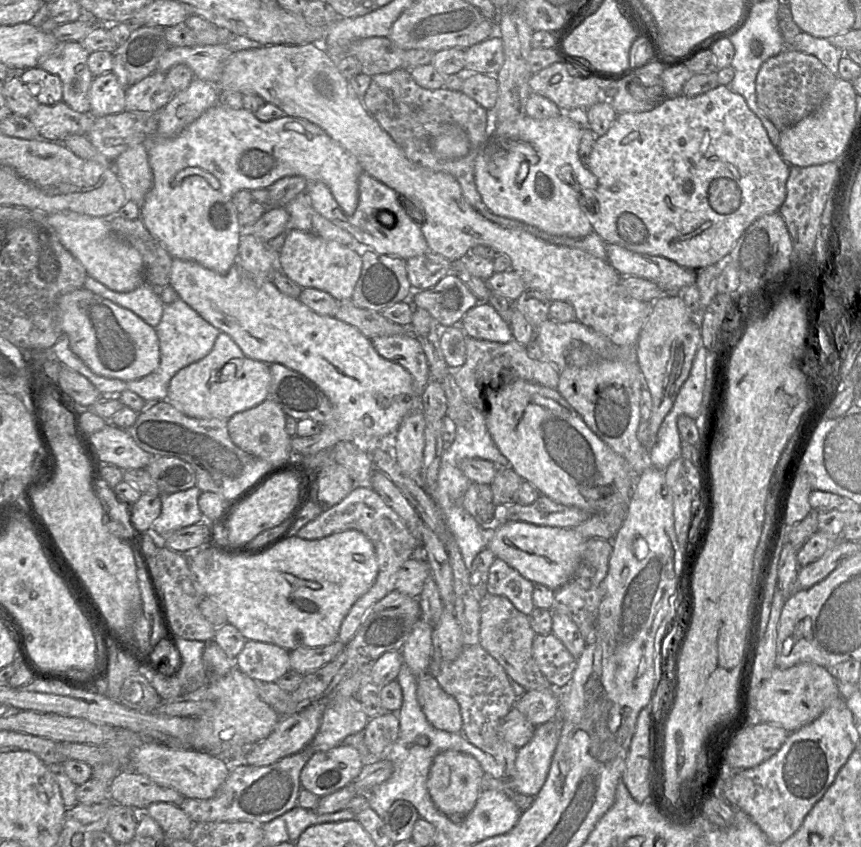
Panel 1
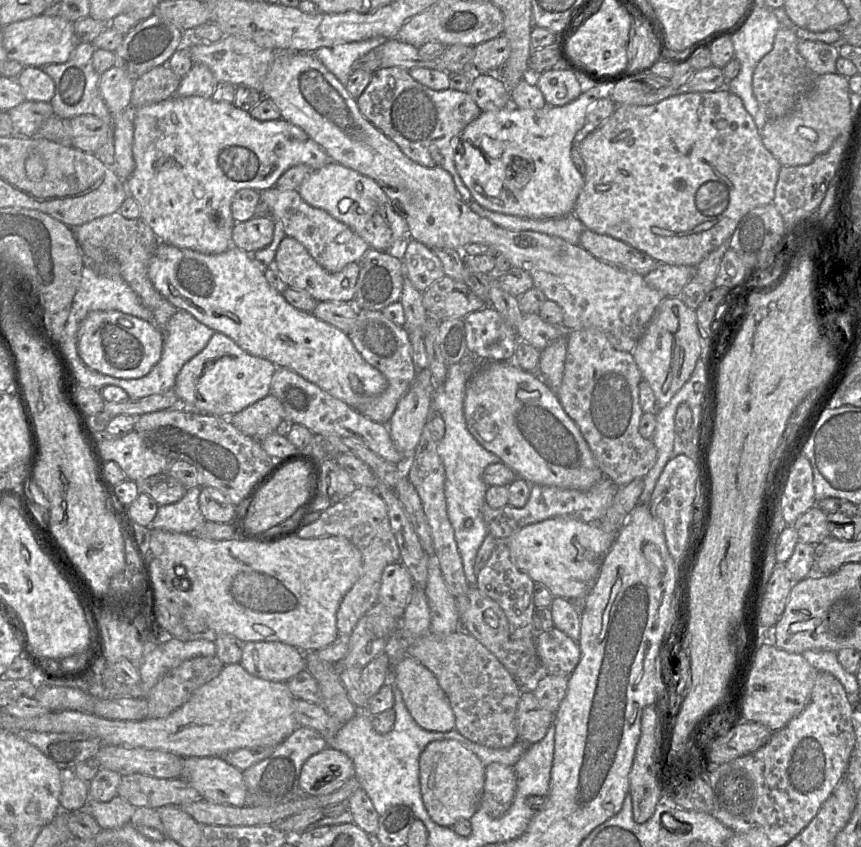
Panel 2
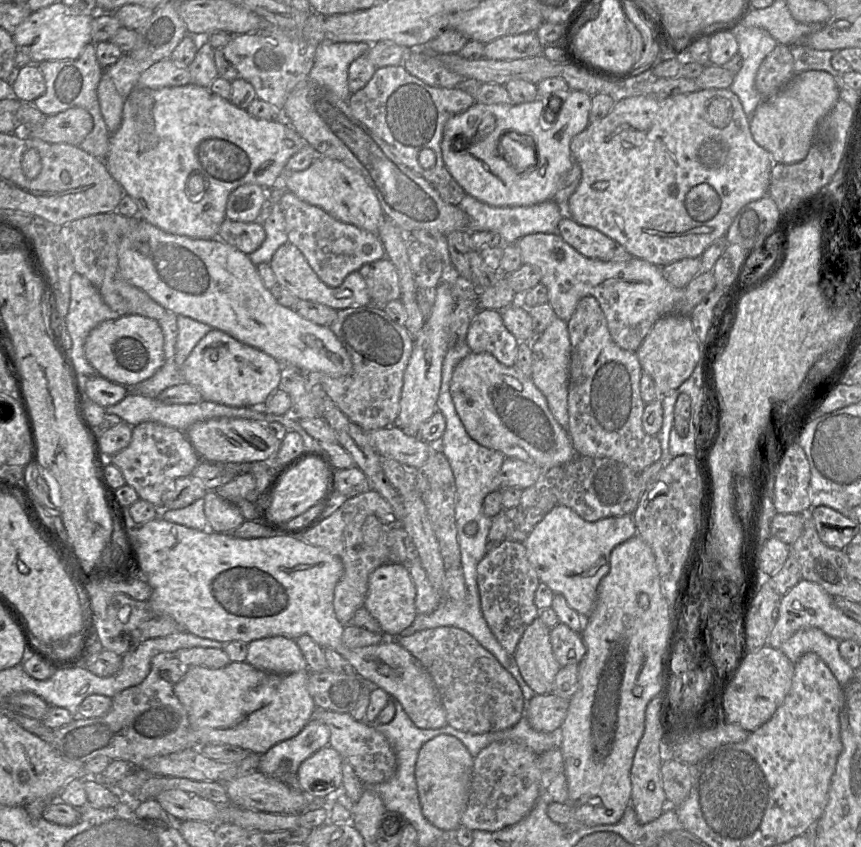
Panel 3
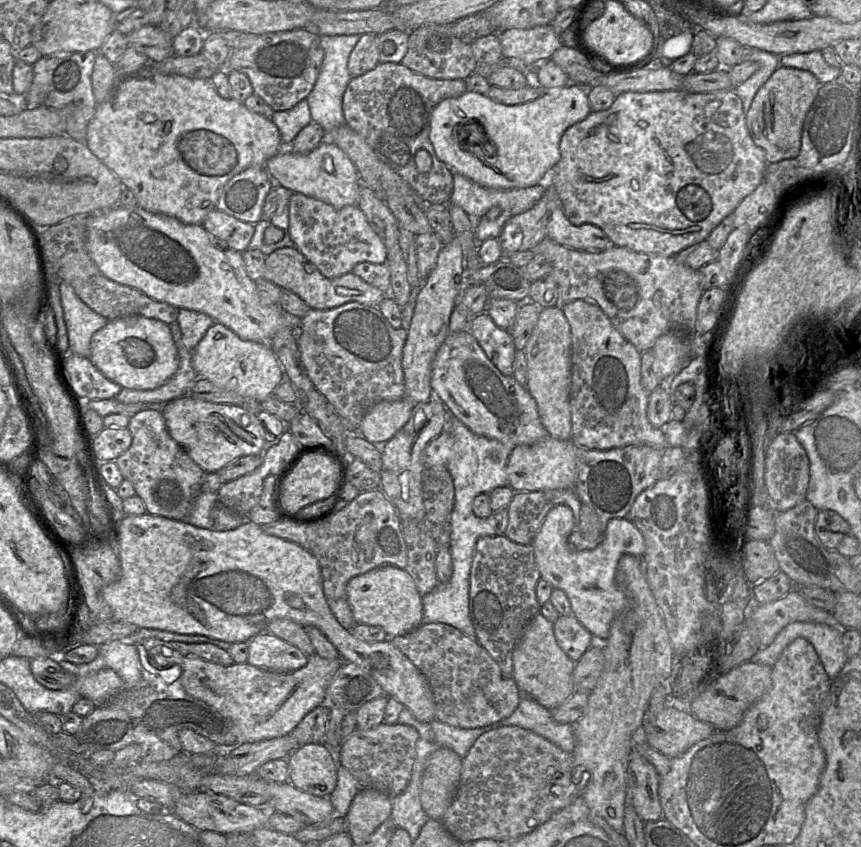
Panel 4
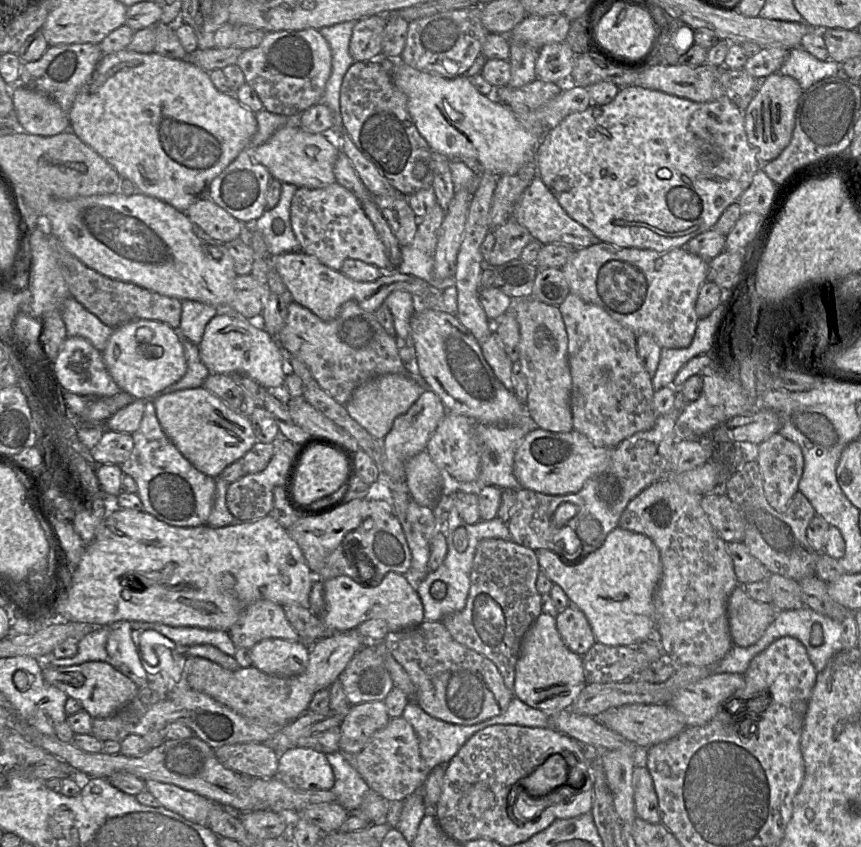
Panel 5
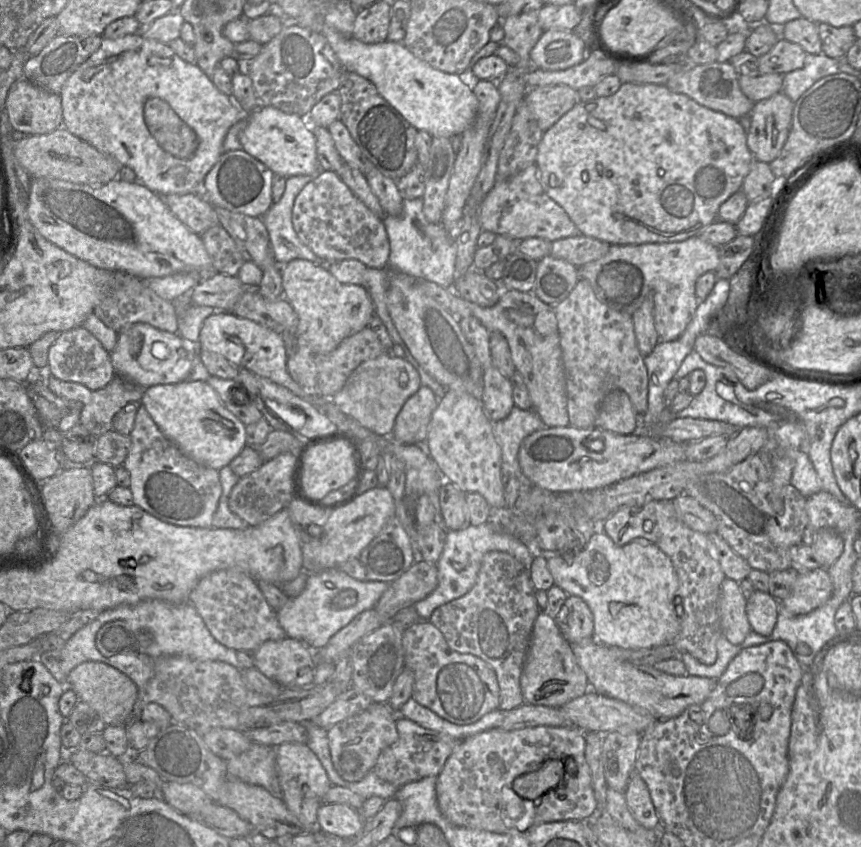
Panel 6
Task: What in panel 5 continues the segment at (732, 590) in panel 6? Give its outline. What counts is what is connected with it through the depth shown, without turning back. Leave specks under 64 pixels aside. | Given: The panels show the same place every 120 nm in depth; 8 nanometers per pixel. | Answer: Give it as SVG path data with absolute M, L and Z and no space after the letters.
M738 585L730 594L727 614L730 633L735 646L755 644L775 620L778 610L772 603L758 602L750 598Z

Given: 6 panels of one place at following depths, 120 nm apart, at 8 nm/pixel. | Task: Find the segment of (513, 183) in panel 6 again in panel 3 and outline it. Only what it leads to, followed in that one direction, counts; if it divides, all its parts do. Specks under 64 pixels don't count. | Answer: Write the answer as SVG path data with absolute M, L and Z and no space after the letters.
M565 216L557 234L583 256L602 261L628 261L633 258L618 242L592 227L582 226Z

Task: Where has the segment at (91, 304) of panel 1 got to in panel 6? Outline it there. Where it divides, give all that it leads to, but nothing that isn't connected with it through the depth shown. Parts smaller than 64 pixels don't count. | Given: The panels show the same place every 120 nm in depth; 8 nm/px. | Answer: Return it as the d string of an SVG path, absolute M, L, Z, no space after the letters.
M134 324L117 333L117 344L109 353L115 374L143 389L156 385L178 384L190 374L193 349L178 333L159 330L149 324Z

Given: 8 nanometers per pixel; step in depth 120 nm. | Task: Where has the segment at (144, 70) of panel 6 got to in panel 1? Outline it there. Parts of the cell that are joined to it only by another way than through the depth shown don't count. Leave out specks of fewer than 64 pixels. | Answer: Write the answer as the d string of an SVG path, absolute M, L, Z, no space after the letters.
M216 104L206 110L199 118L188 125L180 134L167 138L153 135L146 141L149 165L153 173L153 185L145 199L140 204L140 219L151 235L157 239L173 259L193 261L218 274L226 274L237 263L239 245L242 235L242 226L238 220L238 212L233 204L233 196L240 190L267 189L276 181L287 176L302 176L309 182L322 182L332 192L333 197L347 216L351 216L359 201L359 176L364 173L357 158L335 142L322 128L301 118L285 115L282 118L263 122L251 111L241 108L232 109Z

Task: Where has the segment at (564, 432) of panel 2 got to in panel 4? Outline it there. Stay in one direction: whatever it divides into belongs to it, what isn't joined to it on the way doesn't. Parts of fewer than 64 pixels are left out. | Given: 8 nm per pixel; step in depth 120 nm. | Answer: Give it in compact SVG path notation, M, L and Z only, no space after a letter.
M469 330L450 332L444 340L432 364L431 387L435 397L444 403L449 412L477 435L513 447L531 445L549 436L540 420L537 403L527 388L520 385L513 376L503 375Z

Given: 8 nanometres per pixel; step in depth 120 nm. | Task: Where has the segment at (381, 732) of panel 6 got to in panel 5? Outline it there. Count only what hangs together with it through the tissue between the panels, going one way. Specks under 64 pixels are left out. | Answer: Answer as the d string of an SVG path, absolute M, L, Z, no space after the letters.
M384 701L364 702L350 707L340 724L339 751L360 752L372 736L390 721Z

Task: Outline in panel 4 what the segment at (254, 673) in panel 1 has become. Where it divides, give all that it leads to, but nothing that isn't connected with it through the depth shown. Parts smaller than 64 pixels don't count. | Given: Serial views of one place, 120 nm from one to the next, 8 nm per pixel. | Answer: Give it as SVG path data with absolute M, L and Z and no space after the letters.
M262 632L248 642L247 663L272 672L292 672L307 664L308 656L281 638Z

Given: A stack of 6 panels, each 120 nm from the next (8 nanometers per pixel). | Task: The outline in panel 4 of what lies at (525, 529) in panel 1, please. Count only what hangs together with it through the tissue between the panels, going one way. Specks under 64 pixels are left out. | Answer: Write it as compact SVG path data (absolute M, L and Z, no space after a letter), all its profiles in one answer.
M564 504L556 505L548 512L531 547L541 578L553 588L566 593L574 616L589 630L596 642L603 642L609 636L611 622L628 605L627 596L615 582L619 558L631 554L642 559L646 550L645 541L641 532L627 518L612 518L607 523L604 540L596 548L571 551L568 537L573 527L572 509Z

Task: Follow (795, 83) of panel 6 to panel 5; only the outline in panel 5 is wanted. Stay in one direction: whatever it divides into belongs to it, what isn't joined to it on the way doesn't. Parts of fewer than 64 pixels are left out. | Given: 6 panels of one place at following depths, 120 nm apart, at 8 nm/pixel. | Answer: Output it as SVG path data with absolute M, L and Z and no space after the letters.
M794 47L778 70L780 74L794 78L803 91L814 83L830 76L836 76L838 63L832 59L819 60L803 48Z

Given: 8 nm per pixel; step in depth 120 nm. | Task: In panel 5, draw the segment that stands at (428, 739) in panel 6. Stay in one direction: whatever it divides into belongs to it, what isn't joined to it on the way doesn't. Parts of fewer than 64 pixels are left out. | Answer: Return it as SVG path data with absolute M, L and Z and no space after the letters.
M402 716L390 719L387 726L377 731L360 752L342 754L362 776L371 791L388 802L403 801L414 791L423 789L428 776L428 767L420 755L418 737Z

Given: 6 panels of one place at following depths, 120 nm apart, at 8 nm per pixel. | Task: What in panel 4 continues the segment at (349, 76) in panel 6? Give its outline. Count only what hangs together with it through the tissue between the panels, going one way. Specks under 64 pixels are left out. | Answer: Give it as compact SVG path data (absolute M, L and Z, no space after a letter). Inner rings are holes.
M379 62L377 66L375 66L372 70L366 72L361 76L350 79L342 98L343 115L346 125L348 125L351 129L353 129L362 137L362 139L370 146L375 155L382 162L387 164L391 169L393 169L397 174L401 176L411 186L411 188L422 201L424 201L426 204L448 204L453 192L454 172L437 157L433 145L429 139L431 114L436 105L442 100L459 97L467 91L468 89L465 85L465 81L461 79L433 79L412 71L411 69L404 66L402 63ZM420 149L426 150L432 157L432 167L427 173L420 173L416 167L415 155Z

